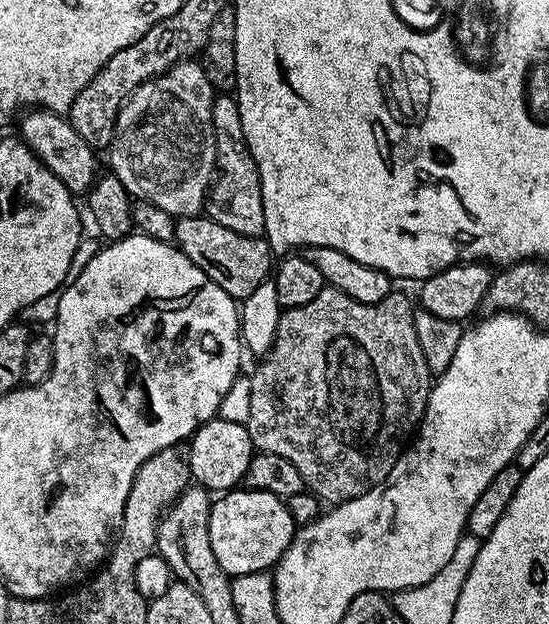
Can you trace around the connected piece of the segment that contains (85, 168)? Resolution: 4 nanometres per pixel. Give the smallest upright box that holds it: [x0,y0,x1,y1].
[21,107,100,194]

